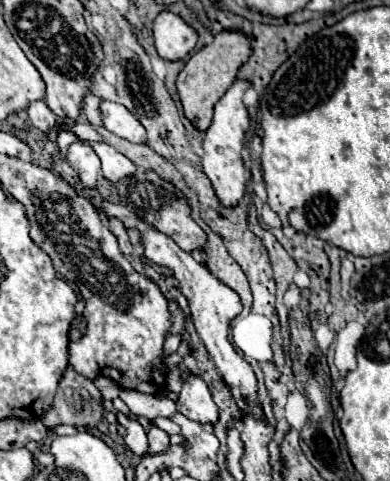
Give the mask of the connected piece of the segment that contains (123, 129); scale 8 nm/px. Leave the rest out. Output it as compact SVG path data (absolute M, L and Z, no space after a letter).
M101 102L99 110L103 114L103 126L109 132L129 142L145 142L145 128L137 122L137 118L133 118L133 114L125 106L115 102Z

